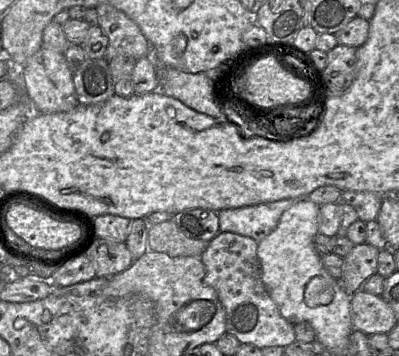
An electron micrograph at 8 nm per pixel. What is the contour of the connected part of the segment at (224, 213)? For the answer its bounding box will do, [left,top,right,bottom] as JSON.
[218,198,298,242]

